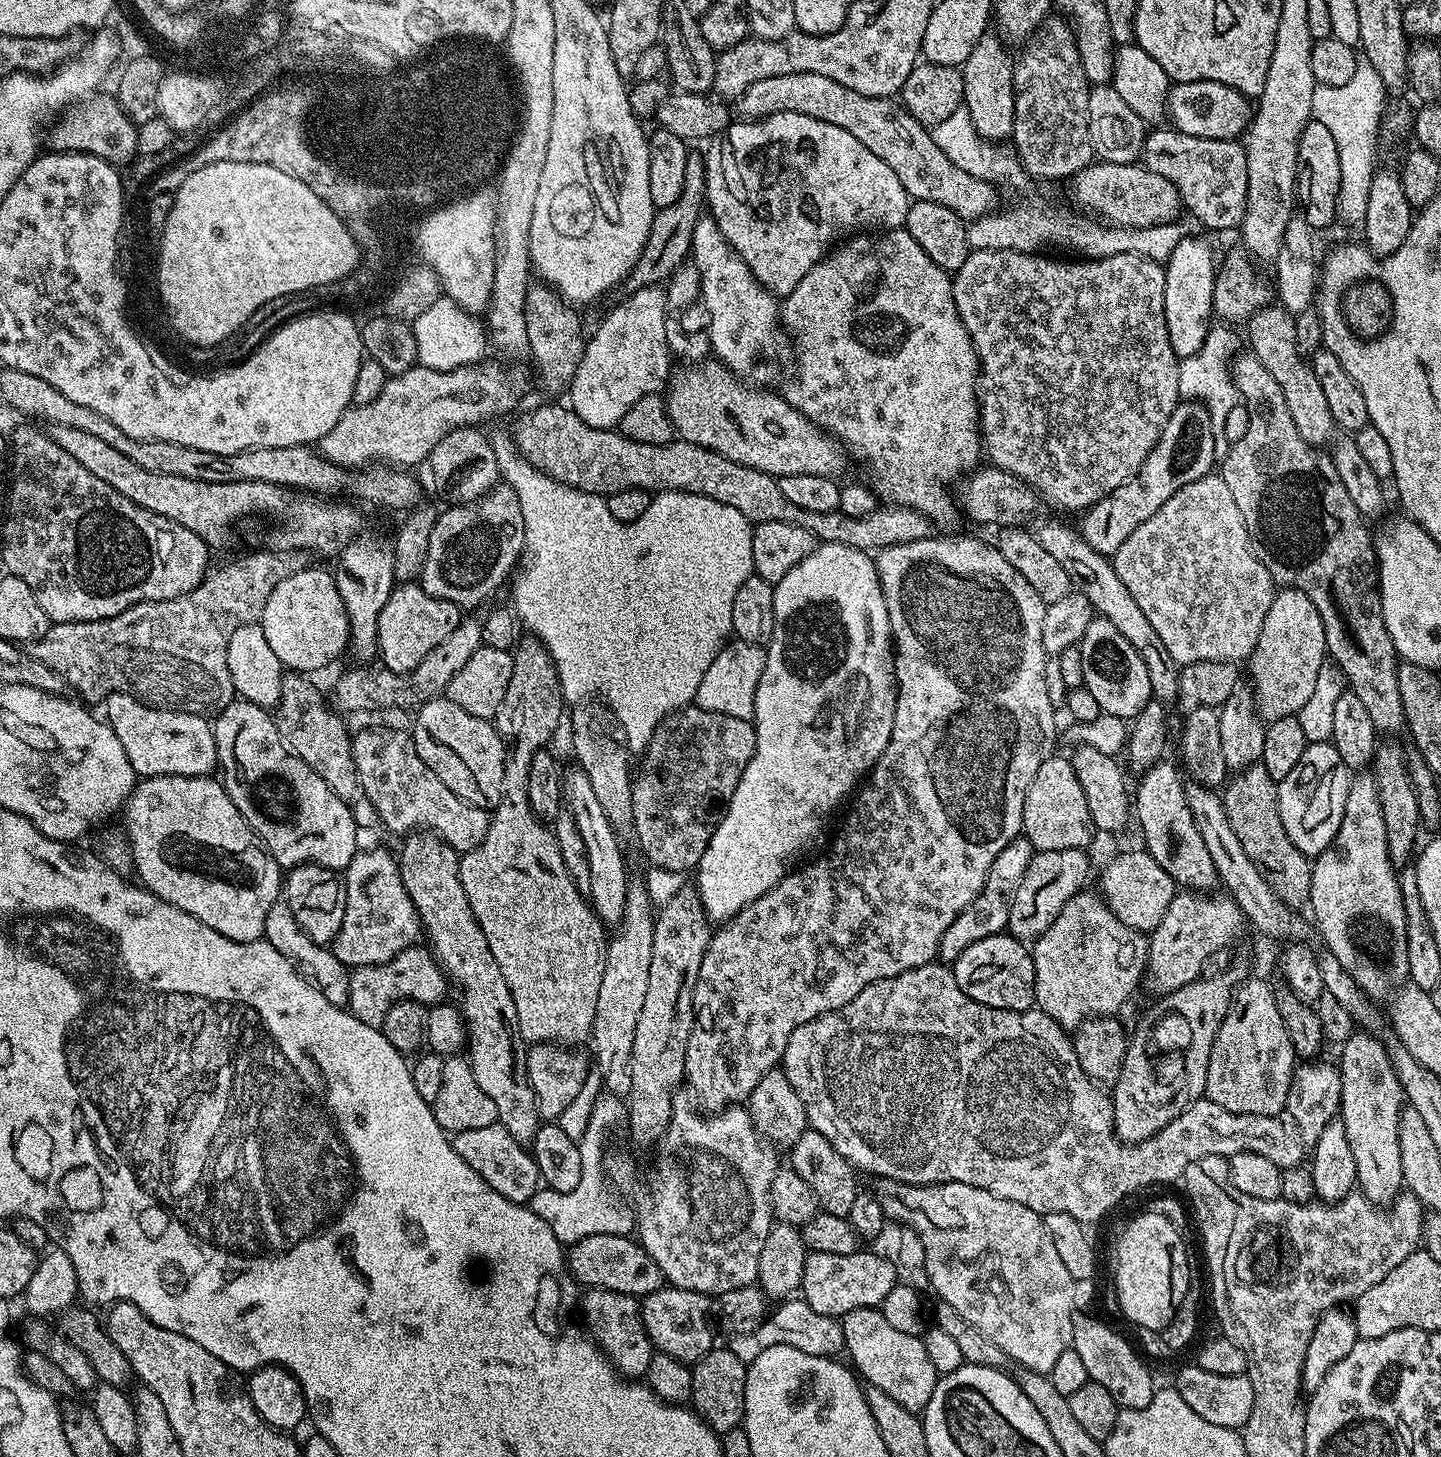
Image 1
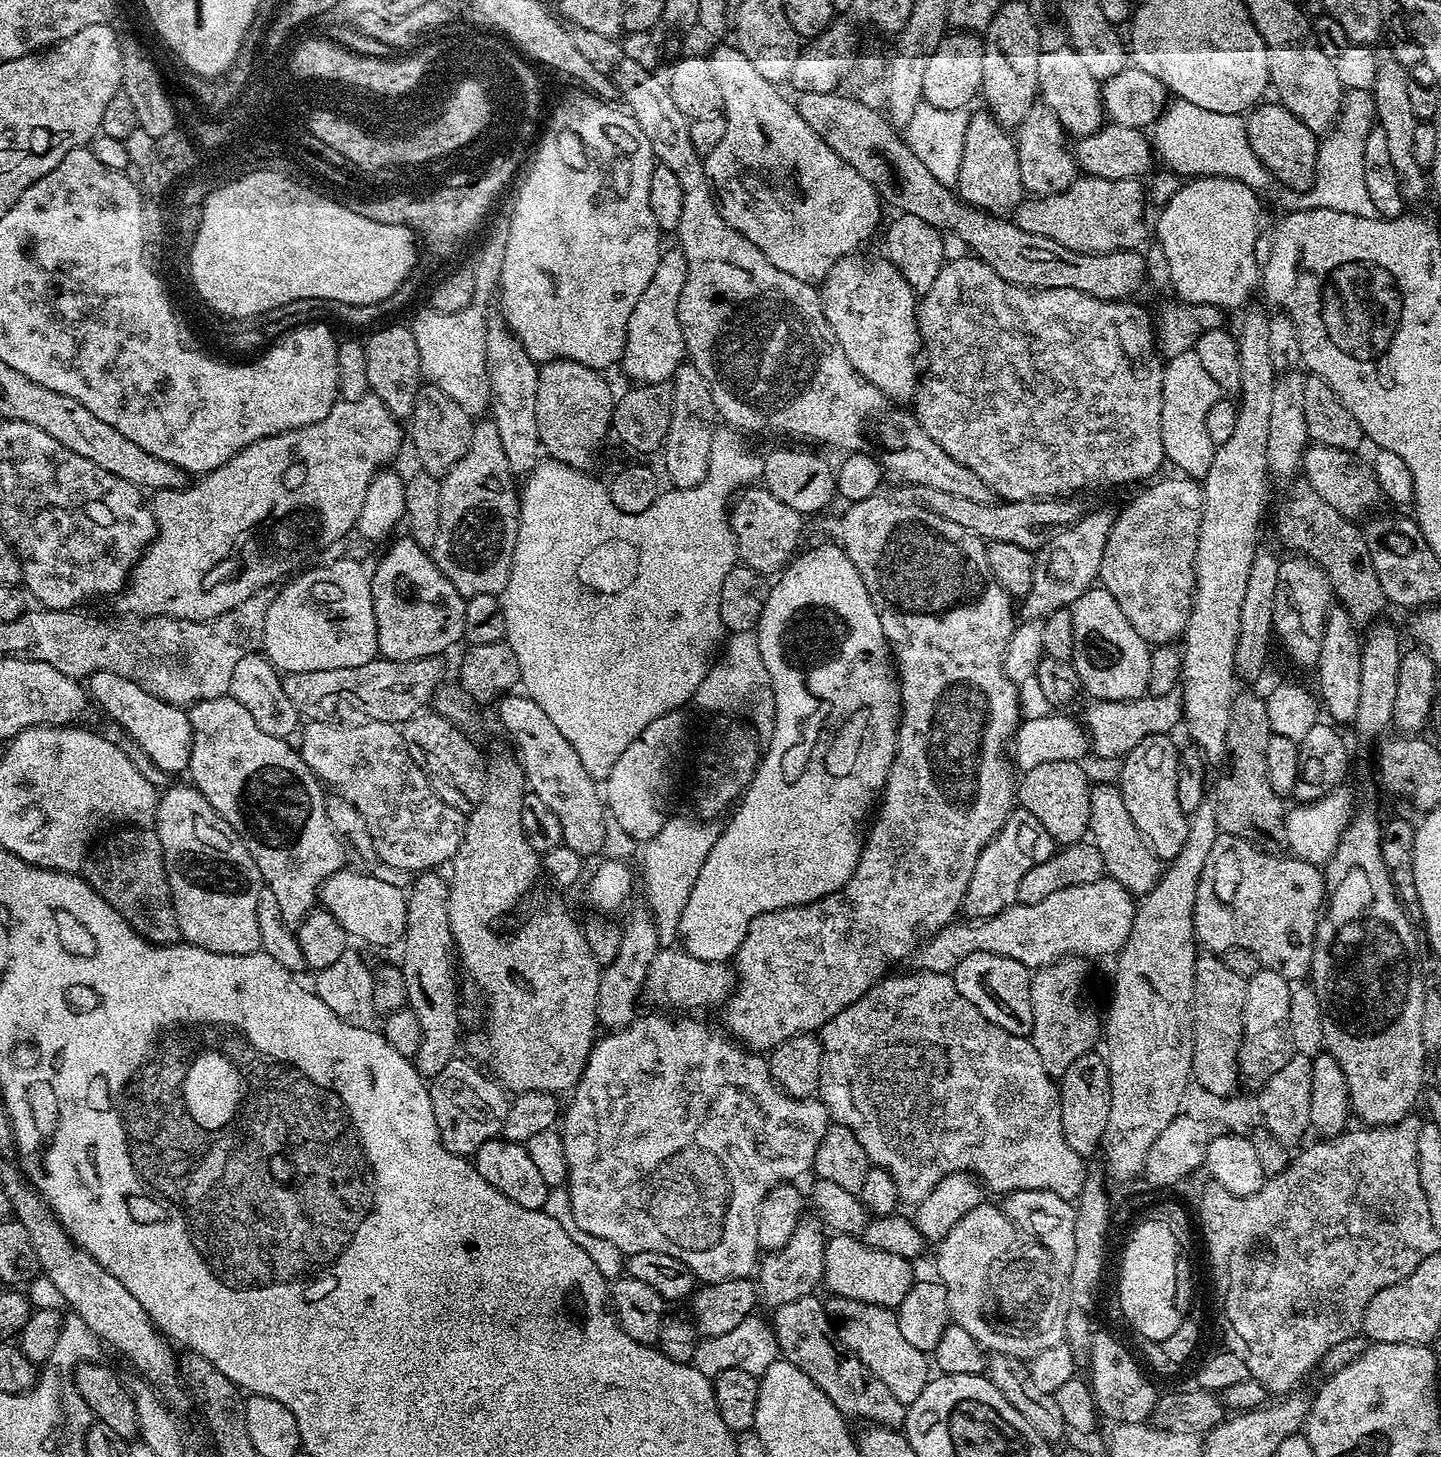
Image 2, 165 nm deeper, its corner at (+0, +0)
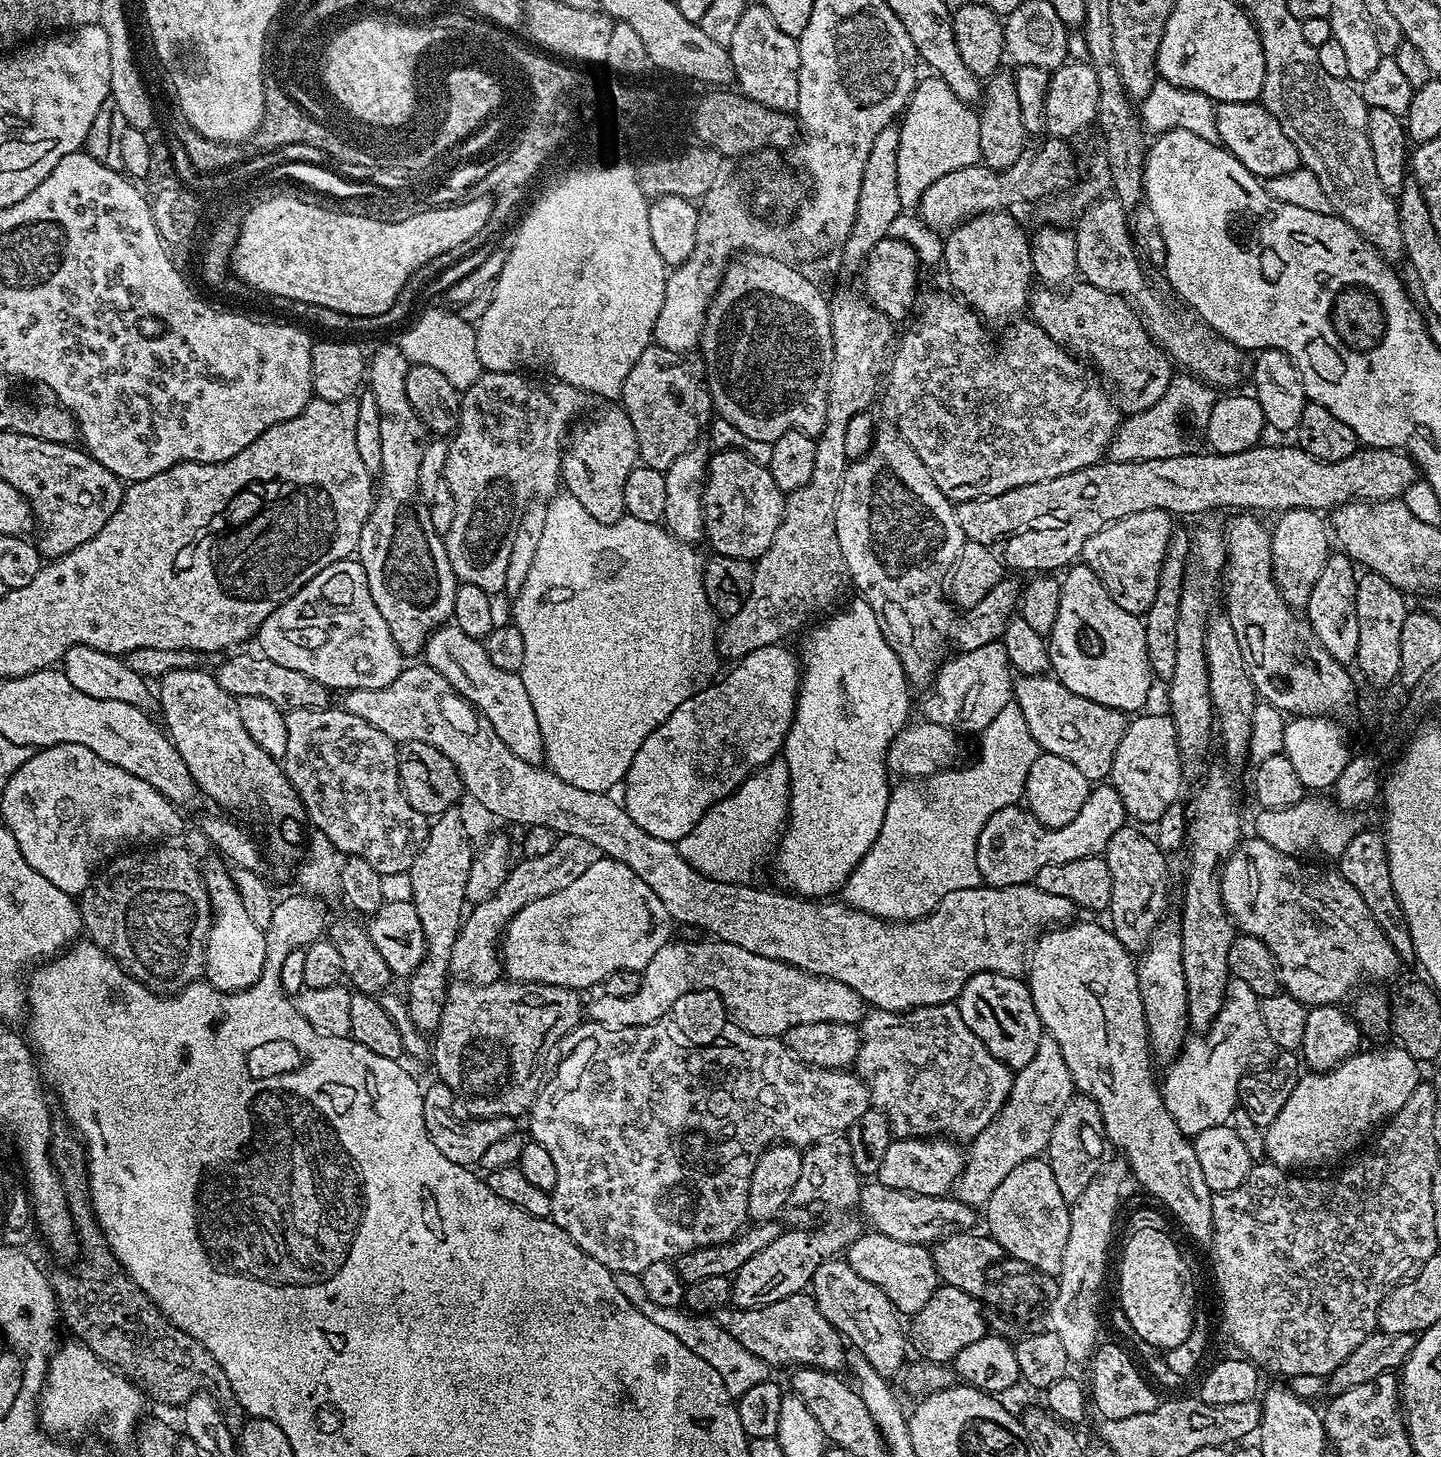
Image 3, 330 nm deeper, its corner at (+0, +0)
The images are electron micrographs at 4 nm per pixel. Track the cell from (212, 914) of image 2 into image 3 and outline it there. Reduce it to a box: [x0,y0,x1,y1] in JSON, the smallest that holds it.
[202,867,268,992]

